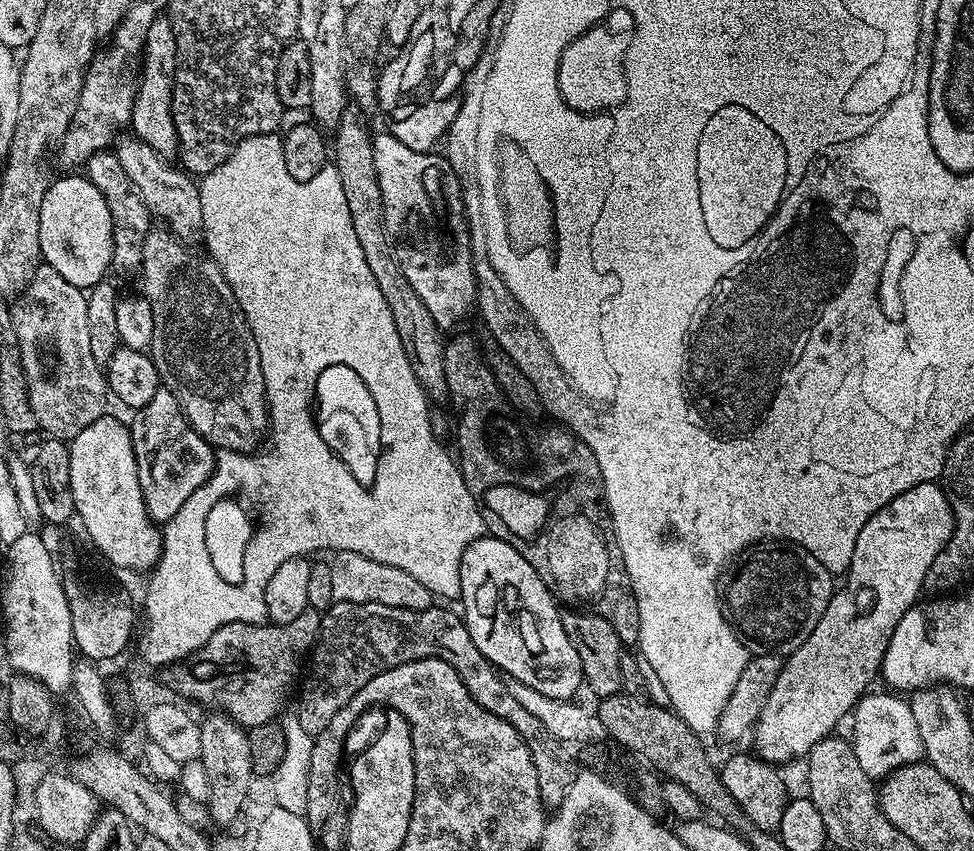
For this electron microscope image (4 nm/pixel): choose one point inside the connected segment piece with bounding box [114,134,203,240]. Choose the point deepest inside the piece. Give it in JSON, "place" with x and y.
{"place":[168,191]}

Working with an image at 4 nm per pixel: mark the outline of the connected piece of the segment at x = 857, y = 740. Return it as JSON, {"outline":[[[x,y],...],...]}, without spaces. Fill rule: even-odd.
{"outline":[[[869,691],[860,697],[850,713],[852,736],[850,743],[858,758],[858,766],[873,778],[887,778],[903,764],[917,763],[924,756],[922,738],[918,734],[918,722],[914,722],[912,705],[903,695],[891,691]],[[892,695],[892,696],[891,696]],[[880,776],[880,777],[879,777]]]}

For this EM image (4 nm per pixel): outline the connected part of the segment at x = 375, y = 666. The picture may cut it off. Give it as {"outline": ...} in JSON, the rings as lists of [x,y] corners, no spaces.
{"outline":[[[342,600],[333,603],[321,615],[320,634],[310,653],[312,665],[309,668],[307,665],[304,685],[302,680],[298,688],[300,701],[296,704],[296,720],[301,730],[309,734],[321,732],[330,723],[330,718],[334,718],[334,710],[342,710],[342,706],[346,706],[346,702],[350,702],[350,698],[370,682],[370,678],[406,662],[438,658],[454,666],[458,678],[462,678],[478,706],[490,710],[490,714],[502,722],[510,722],[510,726],[518,730],[530,750],[534,770],[538,770],[538,794],[542,794],[545,809],[559,808],[566,794],[570,794],[570,786],[574,786],[578,771],[572,757],[573,749],[565,741],[554,738],[537,716],[528,713],[518,703],[518,698],[510,694],[508,680],[485,658],[482,650],[474,646],[474,638],[470,638],[470,630],[463,619],[448,609],[451,607],[440,607],[444,608],[433,606],[419,612],[398,606],[382,606],[378,602],[355,604]]]}

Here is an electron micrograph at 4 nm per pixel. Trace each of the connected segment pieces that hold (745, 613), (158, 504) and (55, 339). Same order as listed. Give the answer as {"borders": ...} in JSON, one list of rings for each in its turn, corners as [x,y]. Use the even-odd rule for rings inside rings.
{"borders":[[[[768,538],[753,544],[751,548],[745,548],[729,563],[718,584],[720,609],[724,611],[728,625],[736,631],[741,645],[749,653],[784,658],[788,653],[798,650],[802,642],[810,638],[810,630],[818,626],[818,618],[822,618],[834,591],[832,580],[833,573],[802,546],[792,544],[789,540]]],[[[161,386],[154,394],[154,398],[146,402],[144,408],[135,409],[133,416],[136,417],[130,420],[130,431],[134,458],[138,466],[138,482],[142,486],[142,498],[146,502],[148,519],[163,526],[170,518],[174,518],[174,514],[178,514],[178,510],[182,510],[182,502],[190,498],[190,494],[198,490],[198,486],[205,484],[212,476],[214,449],[190,426],[190,422],[178,406],[178,398],[174,398],[170,388]]],[[[40,266],[14,303],[10,311],[34,418],[41,433],[44,431],[49,437],[67,442],[78,430],[86,430],[90,422],[105,415],[107,408],[104,407],[110,401],[105,369],[94,362],[94,354],[90,354],[90,326],[86,319],[88,297],[81,288],[62,278],[57,270]],[[47,344],[56,355],[52,376],[44,373],[44,364],[40,361]]]]}

